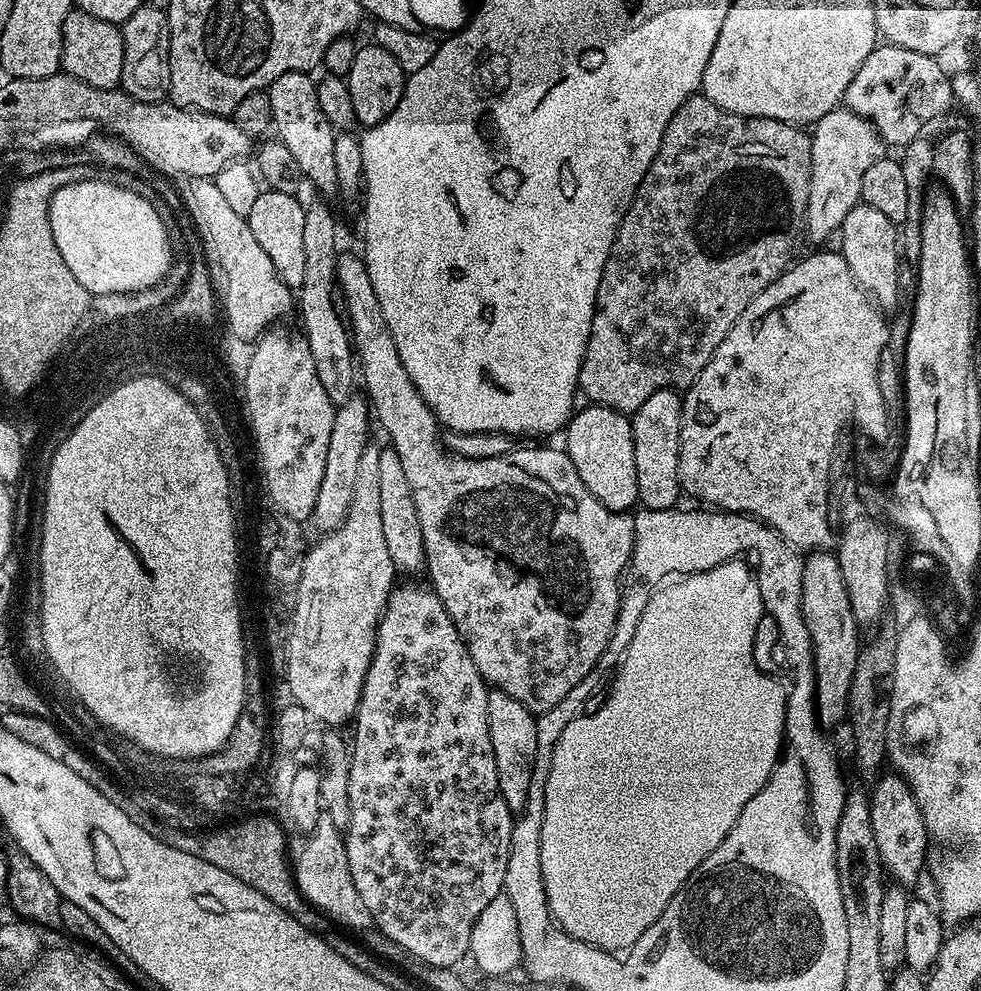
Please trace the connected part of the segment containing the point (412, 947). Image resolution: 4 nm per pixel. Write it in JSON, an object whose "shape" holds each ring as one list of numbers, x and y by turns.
{"shape":[[404,583,408,584,401,588,400,585,393,587,388,596,388,605,384,608,376,631,376,649,372,655,370,670,364,676,360,704,356,707,356,733,350,736,350,818,343,833,344,845,346,858,350,862,350,878,354,878,358,898,366,902,372,924,382,935,406,947,415,957,422,958,432,966,455,969,458,965,456,963,469,955,470,934,474,930,474,922,478,922,478,914,482,914,482,910,486,910,486,906,490,906,490,902,494,902,494,898,503,893,514,814,508,809,506,798,502,798,498,790,498,766,494,762,494,746,490,746,490,722,486,710,489,685,484,683,482,674,478,674,474,658,470,658,464,640,458,634,450,614,446,614,446,606,442,606,436,591,427,583]]}

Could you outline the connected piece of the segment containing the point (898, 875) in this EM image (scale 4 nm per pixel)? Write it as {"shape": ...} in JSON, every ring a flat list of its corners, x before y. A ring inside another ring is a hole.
{"shape":[[898,774,891,775,881,775,875,781,874,787,876,789,871,789,870,826,874,826,874,842,878,842,878,854,880,855,880,861,884,867,887,879,900,886,909,886,908,884,918,883,923,872,925,875,926,864,924,868,924,859,928,856,930,837,926,830,926,822,922,818,922,810,914,798,911,786]]}

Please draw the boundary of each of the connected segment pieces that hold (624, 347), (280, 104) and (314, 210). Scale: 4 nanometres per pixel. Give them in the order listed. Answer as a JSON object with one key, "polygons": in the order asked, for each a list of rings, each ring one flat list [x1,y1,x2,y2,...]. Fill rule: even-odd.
{"polygons":[[[702,94,691,96,670,118,670,126,662,134,662,146,650,162,650,170,646,170,646,178,638,186,622,222,618,226,618,234,612,243,610,254,606,258,606,266,602,274,602,282,596,295,596,309,590,326,590,338,584,351,584,361,580,367,581,393,589,396,592,404,600,404,603,408,613,408,616,412,631,414,654,394,663,388,677,390,691,389,698,374,710,362,714,350,722,346,722,338,732,332,734,322,770,286,782,273,787,272,793,263,792,247,796,244,796,235,805,231,804,215,810,198,810,170,812,169,812,138,803,127,778,122,770,118,757,116,739,116,733,112,722,110,714,102,707,100]],[[287,72,273,84,269,84,266,93,272,111,272,128,275,135,294,154,301,173,312,179,312,184,320,192,336,192,334,174,334,138,337,133,332,129,324,108,320,105,320,96,316,93,316,84,308,72]],[[308,204,305,207,304,213,306,214,306,227,304,227,304,252,306,253,306,271,302,277,302,286,298,290,298,312,300,308,300,324,304,329,302,329,302,335,305,340,308,341,310,346,310,358,314,358,314,366,318,370,318,382,322,382,322,390,326,390,326,398,330,398,333,404,339,406,344,403,344,401,355,395,358,390,358,361,356,359,356,353,352,347,352,338,350,335,350,329,346,323,345,317,342,315,341,309,332,301,332,292,334,296,334,289,337,287,336,283,336,257,338,255,338,247,336,248,336,216,327,208,324,204]]]}

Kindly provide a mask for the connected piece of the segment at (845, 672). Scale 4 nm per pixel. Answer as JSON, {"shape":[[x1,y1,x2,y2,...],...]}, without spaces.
{"shape":[[812,550,803,557,802,566,802,618,813,642,813,662,816,664,815,707,819,723,830,730,835,724,844,724,848,714,848,695,860,657,861,625,856,623,842,582,842,566,828,550]]}

